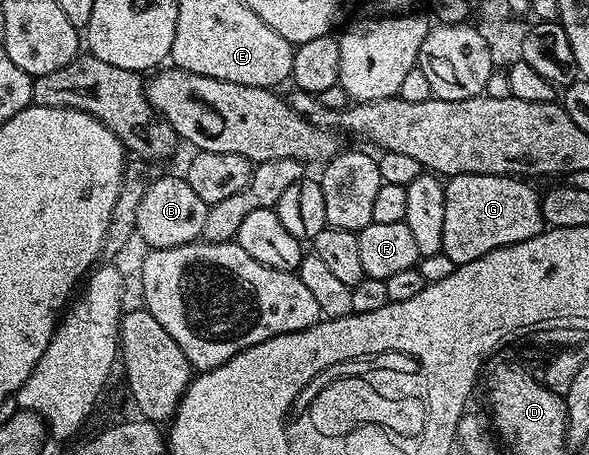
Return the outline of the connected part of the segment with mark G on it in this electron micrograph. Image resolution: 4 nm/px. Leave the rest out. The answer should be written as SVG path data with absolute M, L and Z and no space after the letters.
M465 173L445 182L442 252L457 267L544 231L542 199L531 182L501 173Z

